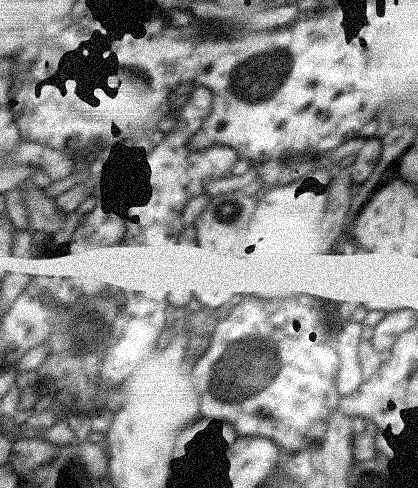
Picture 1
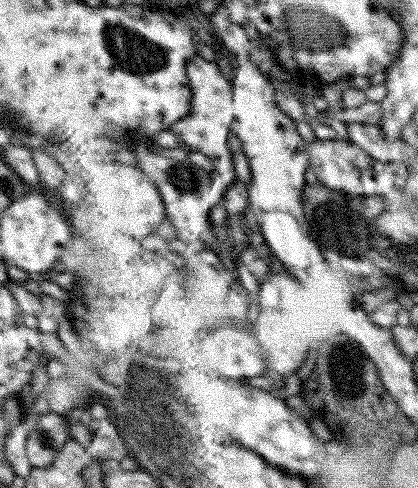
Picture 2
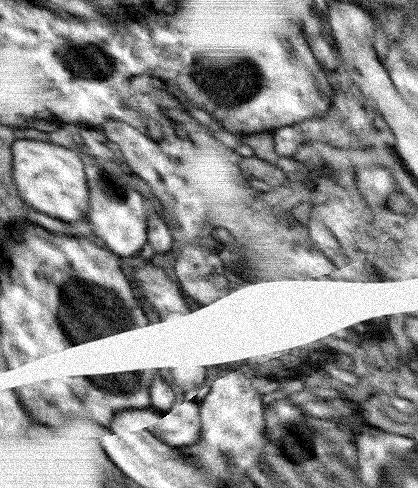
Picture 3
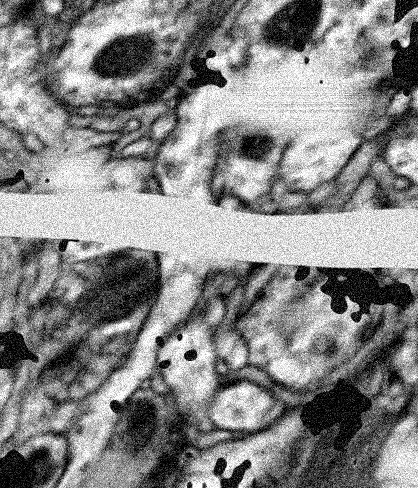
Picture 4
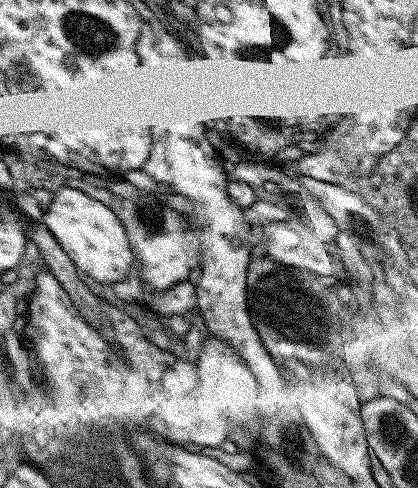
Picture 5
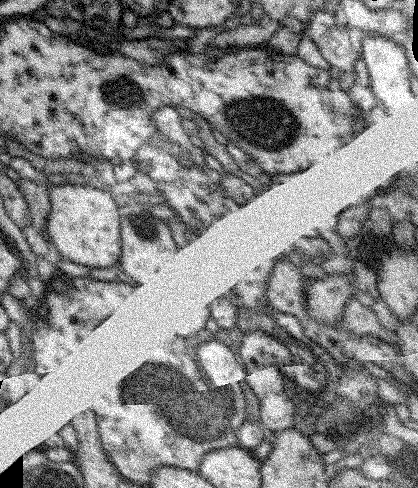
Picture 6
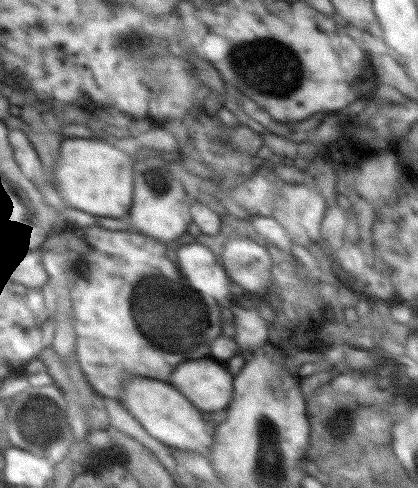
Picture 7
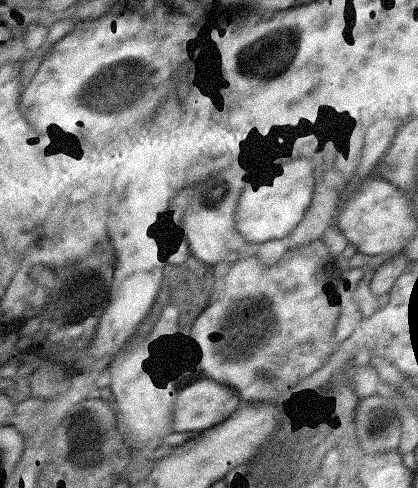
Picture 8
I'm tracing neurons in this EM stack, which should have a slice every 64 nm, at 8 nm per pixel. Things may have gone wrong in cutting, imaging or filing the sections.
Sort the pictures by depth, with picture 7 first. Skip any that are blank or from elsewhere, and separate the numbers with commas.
7, 6, 3, 1, 8, 2, 4, 5

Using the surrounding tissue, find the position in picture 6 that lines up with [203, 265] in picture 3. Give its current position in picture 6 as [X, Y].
[270, 353]

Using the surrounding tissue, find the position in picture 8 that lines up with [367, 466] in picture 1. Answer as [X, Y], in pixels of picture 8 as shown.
[374, 400]

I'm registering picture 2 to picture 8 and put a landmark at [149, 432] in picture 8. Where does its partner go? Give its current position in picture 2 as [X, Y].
[283, 373]

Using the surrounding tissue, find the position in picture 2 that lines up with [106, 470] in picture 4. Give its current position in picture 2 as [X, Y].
[382, 403]

